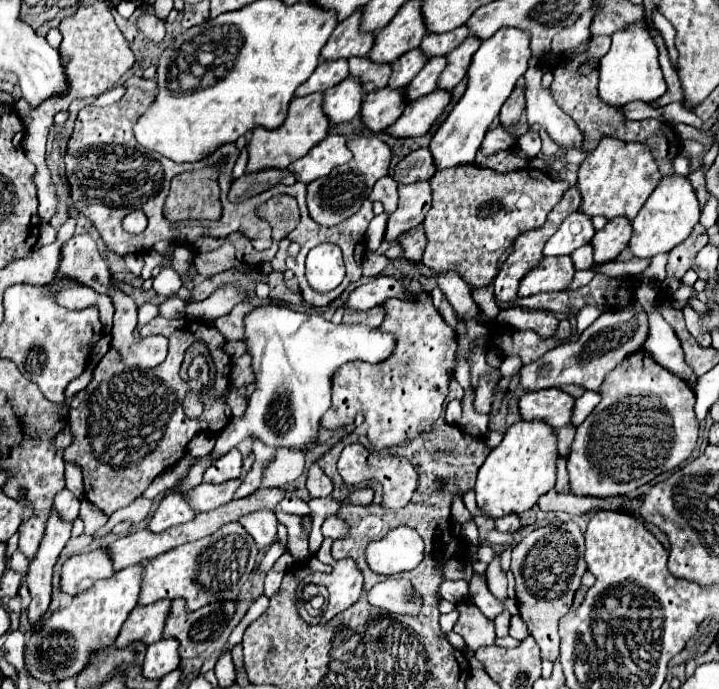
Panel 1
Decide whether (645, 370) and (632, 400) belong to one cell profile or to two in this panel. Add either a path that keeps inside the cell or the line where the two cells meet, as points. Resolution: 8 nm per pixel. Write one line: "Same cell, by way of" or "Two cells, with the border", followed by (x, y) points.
Same cell, by way of (622, 399)

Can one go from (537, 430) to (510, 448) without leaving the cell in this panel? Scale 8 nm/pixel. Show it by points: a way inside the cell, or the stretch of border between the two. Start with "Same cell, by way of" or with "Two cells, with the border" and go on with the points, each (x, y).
Same cell, by way of (523, 440)

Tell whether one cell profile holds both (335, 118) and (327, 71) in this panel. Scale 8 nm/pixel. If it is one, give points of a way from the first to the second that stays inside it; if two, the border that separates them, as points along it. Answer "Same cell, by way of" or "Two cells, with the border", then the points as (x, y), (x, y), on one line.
Two cells, with the border (323, 93), (326, 90), (332, 88), (332, 86), (336, 86), (336, 84), (343, 82), (346, 78), (348, 78), (349, 75)

